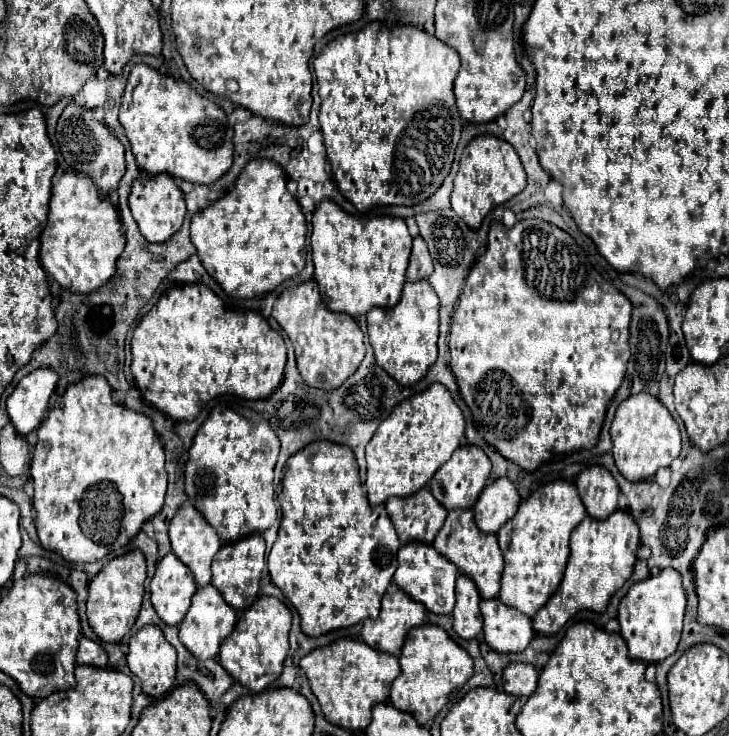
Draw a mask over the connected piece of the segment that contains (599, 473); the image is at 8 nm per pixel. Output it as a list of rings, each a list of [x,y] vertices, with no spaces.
[[[600,465],[584,469],[576,477],[576,487],[590,517],[602,521],[618,509],[620,489],[608,469]]]

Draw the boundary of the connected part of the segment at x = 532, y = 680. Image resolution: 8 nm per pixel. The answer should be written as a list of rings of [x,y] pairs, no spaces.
[[[510,663],[504,671],[502,689],[516,697],[530,697],[536,691],[536,683],[538,683],[538,671],[534,665]]]

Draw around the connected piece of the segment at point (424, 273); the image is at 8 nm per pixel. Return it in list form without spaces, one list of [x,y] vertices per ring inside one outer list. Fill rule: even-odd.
[[[422,237],[414,239],[414,247],[412,247],[412,255],[410,255],[410,263],[408,263],[408,271],[406,271],[406,281],[422,281],[430,277],[432,271],[432,259],[428,253],[428,247],[424,243]]]

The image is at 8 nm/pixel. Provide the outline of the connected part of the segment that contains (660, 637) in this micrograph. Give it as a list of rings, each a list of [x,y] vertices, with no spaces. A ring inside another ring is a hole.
[[[662,569],[658,575],[652,575],[636,583],[618,605],[620,635],[628,643],[630,659],[658,663],[670,657],[680,641],[684,609],[686,609],[686,593],[678,571]]]

